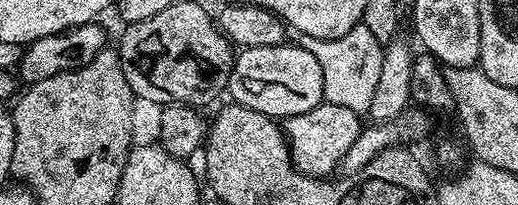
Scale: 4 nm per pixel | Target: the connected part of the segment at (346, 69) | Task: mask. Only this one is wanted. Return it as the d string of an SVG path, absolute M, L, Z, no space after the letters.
M362 21L357 27L350 29L350 33L337 39L319 39L305 35L302 46L314 53L314 57L318 57L318 65L322 65L324 102L343 105L357 113L367 113L374 97L374 89L378 85L384 56L384 47L378 37L370 33L368 26Z

